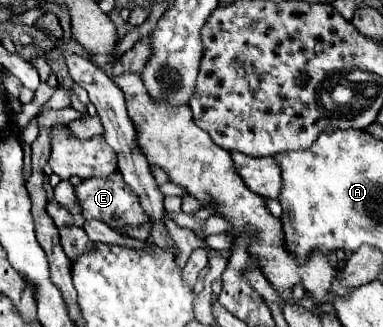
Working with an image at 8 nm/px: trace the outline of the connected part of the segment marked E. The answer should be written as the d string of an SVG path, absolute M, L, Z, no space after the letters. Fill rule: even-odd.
M114 172L106 178L90 178L82 180L82 184L76 186L76 200L82 210L84 220L100 220L106 222L110 228L124 228L124 226L140 226L148 222L146 212L140 208L136 194L120 180L120 172Z

